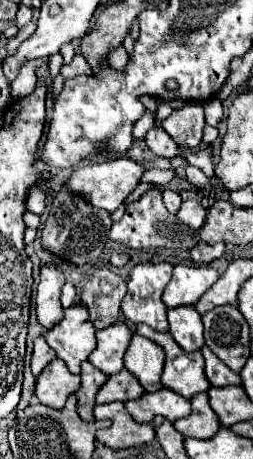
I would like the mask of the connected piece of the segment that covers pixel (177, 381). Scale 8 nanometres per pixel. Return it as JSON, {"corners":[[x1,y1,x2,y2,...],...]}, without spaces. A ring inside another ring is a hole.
{"corners":[[138,325,136,329,138,335,148,337,150,341,158,343,164,353,164,371,162,371,162,385,180,393,182,397,190,399,192,395,200,391,208,391,210,383,204,375,204,359,200,351,194,353,184,353,176,341,172,341,170,333,158,333,154,329,148,329,148,325]]}

